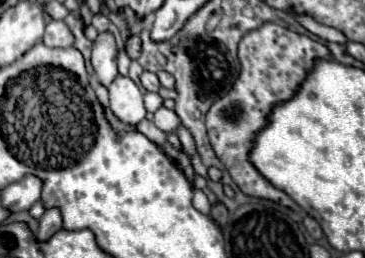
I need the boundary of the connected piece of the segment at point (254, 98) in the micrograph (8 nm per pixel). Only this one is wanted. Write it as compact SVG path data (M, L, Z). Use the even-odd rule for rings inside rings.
M263 23L259 29L253 29L251 33L247 33L239 43L241 73L239 73L235 85L231 87L231 91L227 93L227 97L221 97L219 101L215 101L215 105L211 105L211 109L207 111L207 117L205 117L205 125L207 125L207 135L209 135L215 155L221 159L221 163L227 167L231 179L235 181L235 185L247 197L269 199L269 201L289 207L293 211L301 211L299 205L287 193L273 187L255 169L255 165L249 161L249 153L253 149L255 135L267 125L267 119L269 119L273 107L289 101L299 91L299 87L307 79L309 71L313 69L315 59L331 61L333 57L331 57L331 51L323 43L313 41L307 35L299 35L291 29L275 25L275 23ZM229 105L241 105L241 109L243 109L243 115L237 123L231 123L229 119L223 117L223 109Z

